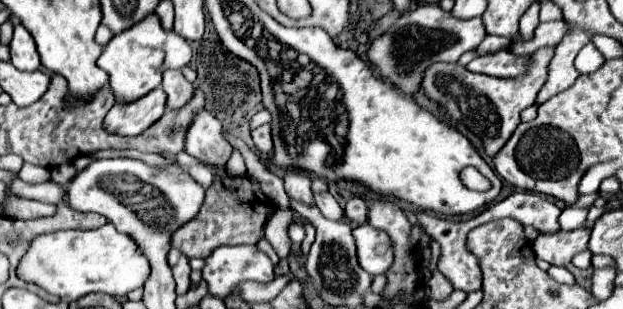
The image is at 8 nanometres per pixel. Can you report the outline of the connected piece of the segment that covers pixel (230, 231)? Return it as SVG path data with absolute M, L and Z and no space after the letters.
M248 172L237 177L215 175L215 181L207 189L199 215L179 227L179 231L175 231L171 247L183 251L183 255L189 259L203 259L221 245L257 245L265 237L267 219L275 209L277 207L273 205L273 201L261 191L259 181Z

